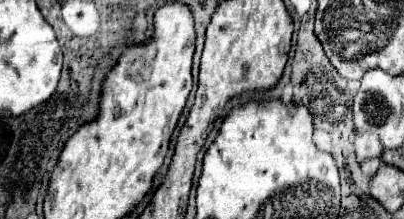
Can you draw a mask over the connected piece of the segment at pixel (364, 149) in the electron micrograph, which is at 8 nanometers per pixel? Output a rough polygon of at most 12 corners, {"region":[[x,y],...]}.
{"region":[[374,133],[354,139],[358,161],[378,157],[382,145]]}

